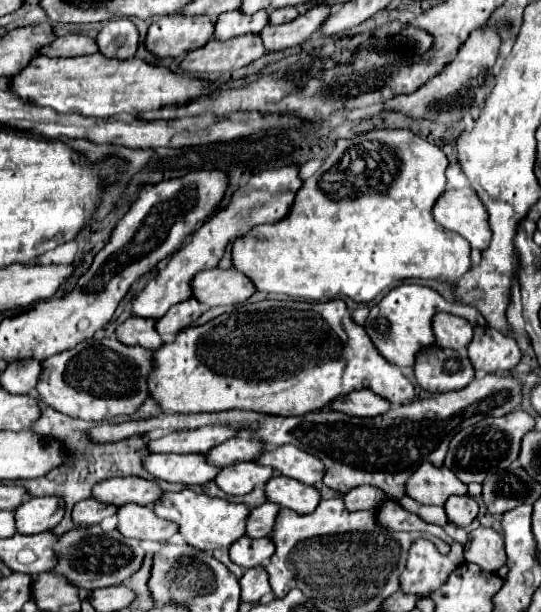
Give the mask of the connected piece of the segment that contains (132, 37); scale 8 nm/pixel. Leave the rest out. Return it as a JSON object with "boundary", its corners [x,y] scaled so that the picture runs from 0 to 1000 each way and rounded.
{"boundary":[[[218,31],[218,34],[200,34],[192,47],[181,54],[177,67],[189,90],[214,96],[240,96],[255,80],[259,54],[244,34]]]}

